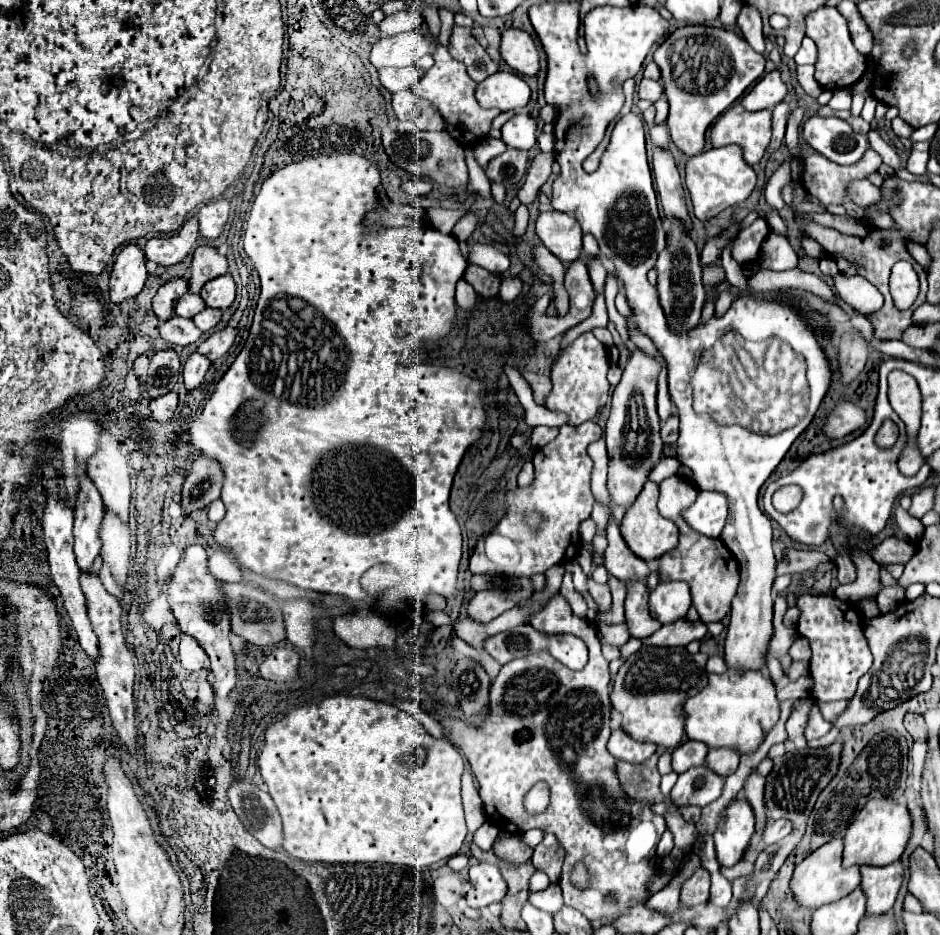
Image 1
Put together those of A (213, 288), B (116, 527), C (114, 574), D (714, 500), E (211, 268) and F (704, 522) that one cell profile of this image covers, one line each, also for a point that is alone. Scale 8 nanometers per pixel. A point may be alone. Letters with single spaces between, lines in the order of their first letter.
A
B C
D F
E

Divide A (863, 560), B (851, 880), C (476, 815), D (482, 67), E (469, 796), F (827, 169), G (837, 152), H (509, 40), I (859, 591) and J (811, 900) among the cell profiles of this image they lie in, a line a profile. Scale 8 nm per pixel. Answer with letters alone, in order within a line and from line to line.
A I
B J
C E
D
F
G
H

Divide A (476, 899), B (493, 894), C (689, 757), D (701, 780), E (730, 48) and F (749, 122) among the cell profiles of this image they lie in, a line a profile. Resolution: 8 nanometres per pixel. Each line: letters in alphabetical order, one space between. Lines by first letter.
A B
C
D
E
F

